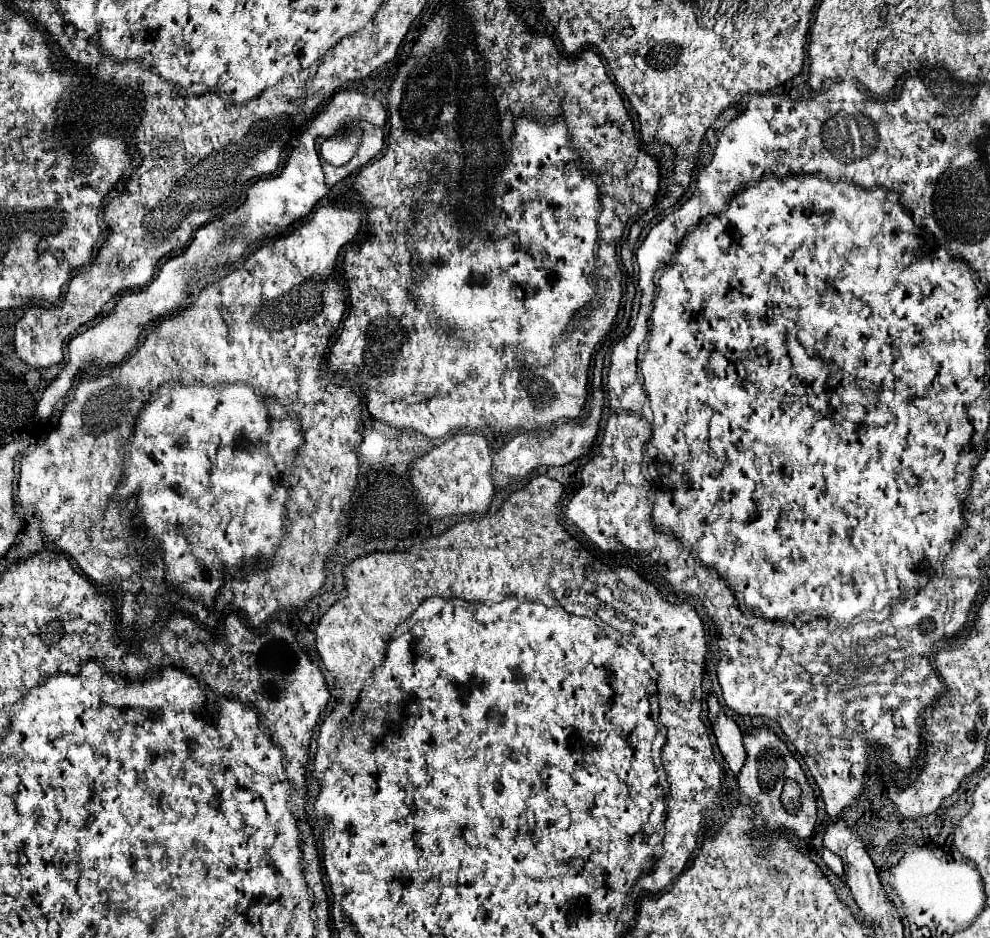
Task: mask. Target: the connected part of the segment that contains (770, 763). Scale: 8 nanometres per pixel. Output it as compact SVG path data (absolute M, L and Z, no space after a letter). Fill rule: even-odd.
M754 727L750 733L744 735L744 747L746 747L746 765L738 773L740 793L758 801L758 809L764 815L766 827L770 831L788 831L788 833L796 831L798 839L808 839L814 829L814 823L816 823L816 799L814 799L814 791L808 785L800 763L794 759L788 745L772 729ZM788 779L800 783L800 789L802 789L800 801L794 811L786 809L780 801L782 787Z

